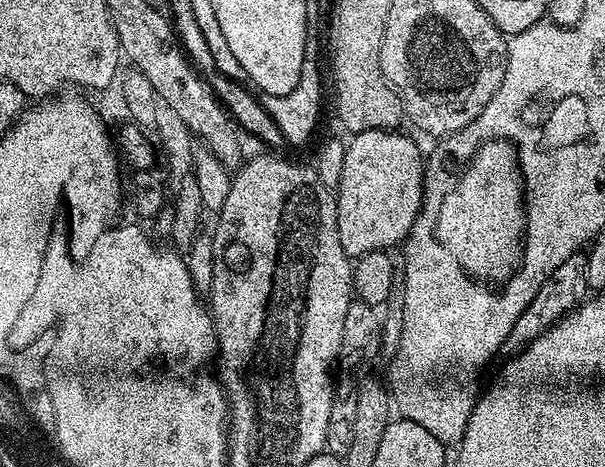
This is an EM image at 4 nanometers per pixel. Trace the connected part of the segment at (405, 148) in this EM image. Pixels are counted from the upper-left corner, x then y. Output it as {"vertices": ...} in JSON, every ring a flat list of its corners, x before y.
{"vertices":[[366,130,365,132,355,133,345,143,346,162,342,162,342,178,338,182,338,186,334,189,336,198,336,217,338,218,338,242,342,242,342,250,346,250,346,254,350,258,361,256,362,254,370,254,371,252,382,252,392,250,392,247,403,245,408,238,408,231,414,226,414,222,420,213,422,206,422,198,424,197,424,162,425,153,420,153,420,148,408,136,403,136,400,130]]}

